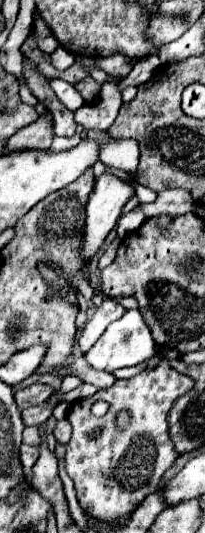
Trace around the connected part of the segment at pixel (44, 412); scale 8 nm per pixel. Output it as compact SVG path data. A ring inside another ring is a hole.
M47 402L41 404L40 406L30 407L22 411L22 419L26 425L37 426L41 423L46 422L51 416L55 405L49 405Z

